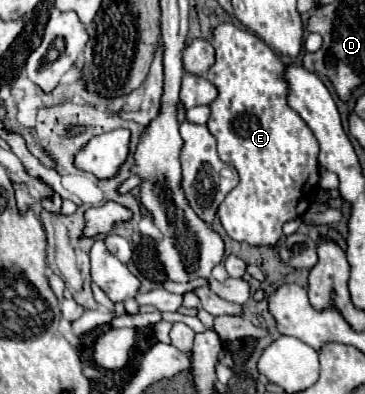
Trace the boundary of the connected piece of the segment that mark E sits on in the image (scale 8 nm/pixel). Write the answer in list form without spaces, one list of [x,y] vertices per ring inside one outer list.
[[[221,23],[213,29],[211,43],[215,47],[215,63],[205,73],[205,79],[217,87],[217,99],[209,105],[211,117],[207,127],[217,139],[219,157],[233,165],[239,173],[239,185],[225,197],[217,213],[231,239],[245,241],[249,245],[275,245],[281,237],[283,223],[303,217],[317,197],[319,144],[307,123],[289,109],[285,101],[287,85],[281,79],[285,65],[277,59],[265,41],[245,27]]]

